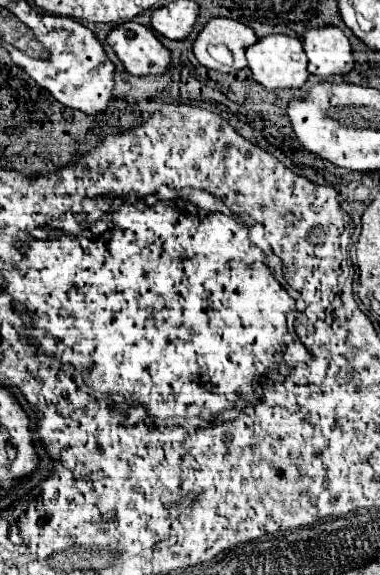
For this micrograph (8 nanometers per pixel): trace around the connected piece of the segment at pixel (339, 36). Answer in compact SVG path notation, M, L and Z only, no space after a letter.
M337 27L307 31L303 47L309 57L309 73L317 77L323 77L323 79L331 75L345 77L355 67L349 39Z

